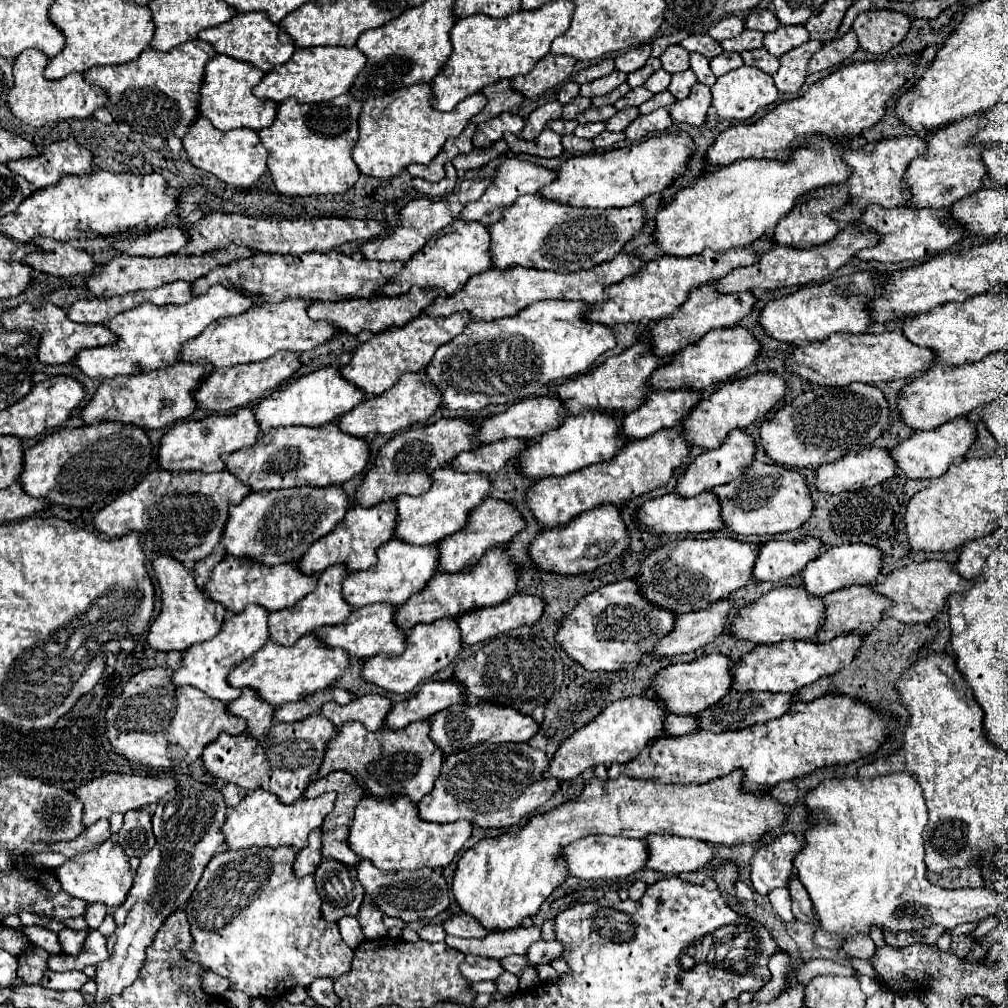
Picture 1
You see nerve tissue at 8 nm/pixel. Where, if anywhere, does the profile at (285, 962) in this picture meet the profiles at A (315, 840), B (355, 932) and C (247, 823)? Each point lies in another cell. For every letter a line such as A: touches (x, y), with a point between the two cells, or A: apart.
A: touches (293, 868)
B: touches (341, 936)
C: touches (265, 846)

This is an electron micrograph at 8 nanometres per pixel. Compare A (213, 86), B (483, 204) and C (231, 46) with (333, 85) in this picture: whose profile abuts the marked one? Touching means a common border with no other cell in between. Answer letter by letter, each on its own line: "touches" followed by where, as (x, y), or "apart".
A: touches (261, 97)
B: apart
C: touches (282, 64)

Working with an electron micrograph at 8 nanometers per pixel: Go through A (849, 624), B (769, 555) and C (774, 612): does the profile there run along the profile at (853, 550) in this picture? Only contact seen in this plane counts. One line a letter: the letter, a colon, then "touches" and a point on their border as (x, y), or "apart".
A: touches (847, 586)
B: touches (811, 560)
C: touches (811, 593)

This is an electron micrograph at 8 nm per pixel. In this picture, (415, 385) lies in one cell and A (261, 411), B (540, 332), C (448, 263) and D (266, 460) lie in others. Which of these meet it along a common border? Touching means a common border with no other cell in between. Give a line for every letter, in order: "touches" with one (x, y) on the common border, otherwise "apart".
A: touches (352, 408)
B: touches (435, 386)
C: apart
D: touches (347, 432)

